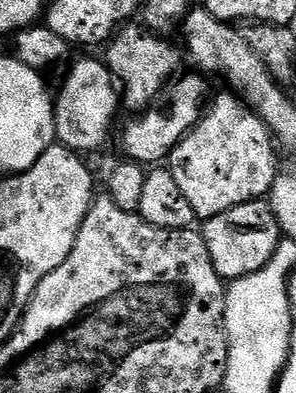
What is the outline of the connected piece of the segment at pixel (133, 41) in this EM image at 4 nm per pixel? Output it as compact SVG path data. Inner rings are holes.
M128 23L116 29L111 39L106 42L105 64L121 86L122 104L126 108L128 105L135 109L131 111L146 110L155 96L180 72L179 64L182 63L184 54L181 49L179 54L178 47L167 41L170 40L166 36L156 35L142 24Z

